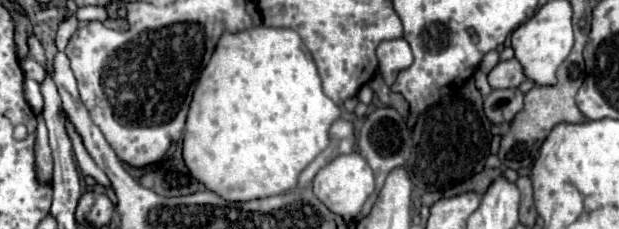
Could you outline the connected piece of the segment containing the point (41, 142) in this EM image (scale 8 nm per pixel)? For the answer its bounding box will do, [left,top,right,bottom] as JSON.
[34,116,52,184]

